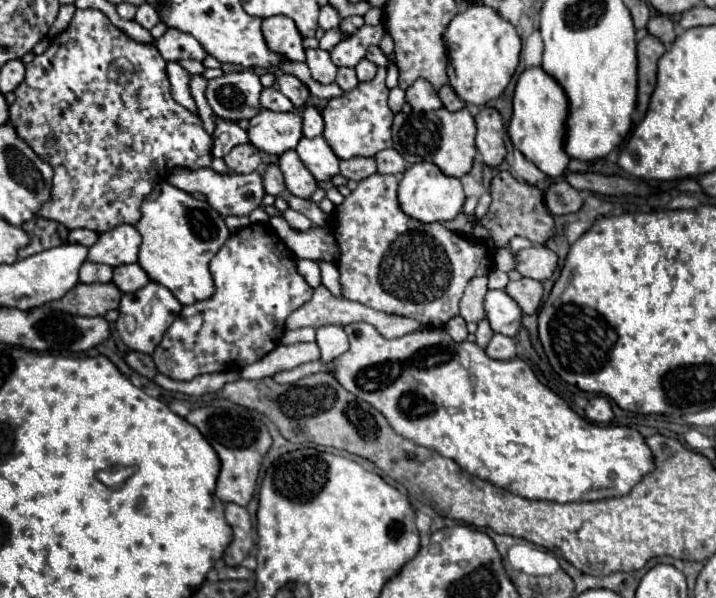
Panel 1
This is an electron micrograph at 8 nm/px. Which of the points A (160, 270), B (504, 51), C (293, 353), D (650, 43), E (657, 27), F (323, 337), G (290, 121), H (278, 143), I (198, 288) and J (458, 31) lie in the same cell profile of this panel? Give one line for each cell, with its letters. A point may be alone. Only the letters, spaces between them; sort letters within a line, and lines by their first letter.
A I
B J
C
D
E
F
G H

